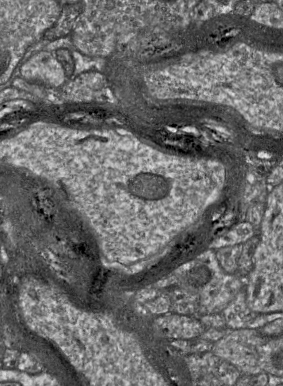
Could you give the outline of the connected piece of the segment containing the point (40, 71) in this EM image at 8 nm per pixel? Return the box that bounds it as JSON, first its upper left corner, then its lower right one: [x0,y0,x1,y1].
[20,50,69,89]

